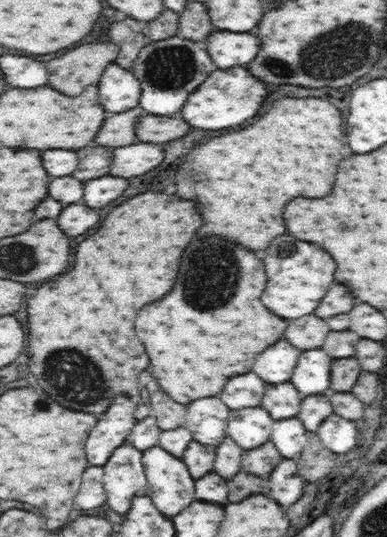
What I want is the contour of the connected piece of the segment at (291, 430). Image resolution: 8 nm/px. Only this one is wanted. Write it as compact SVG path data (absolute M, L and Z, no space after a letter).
M298 416L274 420L271 441L275 447L287 457L295 459L308 442L308 433Z

